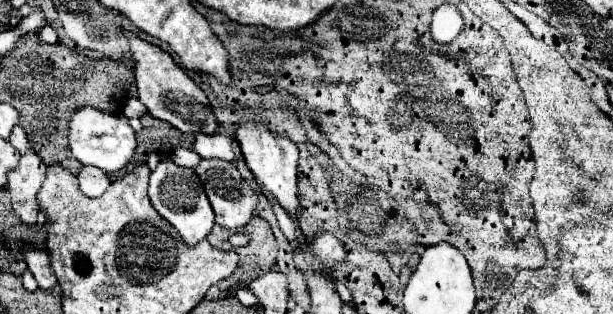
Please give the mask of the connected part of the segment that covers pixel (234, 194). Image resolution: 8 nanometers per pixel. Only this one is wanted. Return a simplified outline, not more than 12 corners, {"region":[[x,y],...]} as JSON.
{"region":[[231,162],[195,168],[223,228],[245,226],[257,194]]}

